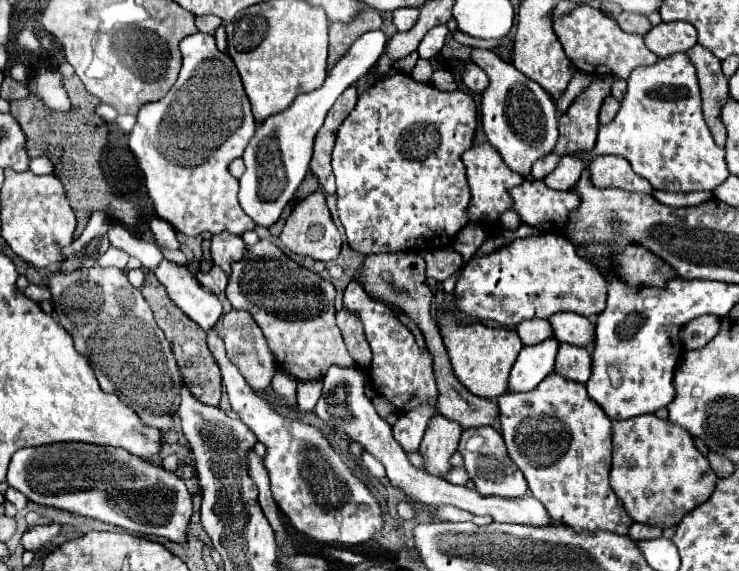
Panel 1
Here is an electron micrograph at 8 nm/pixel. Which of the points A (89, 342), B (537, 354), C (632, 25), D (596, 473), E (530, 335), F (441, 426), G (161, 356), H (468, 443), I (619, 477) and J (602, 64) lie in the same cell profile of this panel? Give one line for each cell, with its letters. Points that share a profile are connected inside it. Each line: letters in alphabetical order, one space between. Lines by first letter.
A G
B
C
D
E
F
H
I
J

